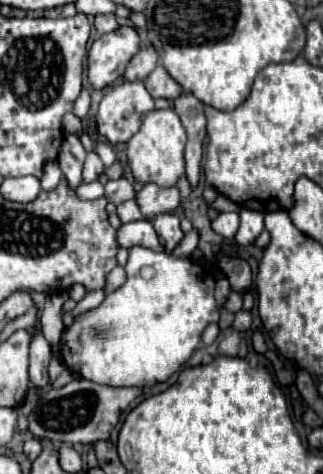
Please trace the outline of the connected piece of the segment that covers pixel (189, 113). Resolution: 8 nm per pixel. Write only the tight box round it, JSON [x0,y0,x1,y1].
[174,92,206,188]

